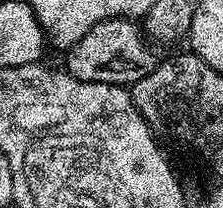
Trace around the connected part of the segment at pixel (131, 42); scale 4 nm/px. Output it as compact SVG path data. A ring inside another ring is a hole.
M109 18L106 22L97 22L74 46L68 47L64 69L72 78L91 84L111 84L112 86L132 87L140 80L142 71L133 70L133 65L144 56L141 47L143 34L136 21L128 18Z

